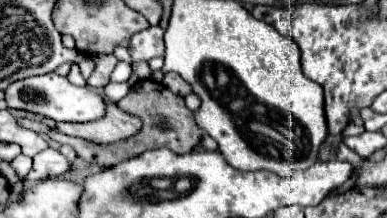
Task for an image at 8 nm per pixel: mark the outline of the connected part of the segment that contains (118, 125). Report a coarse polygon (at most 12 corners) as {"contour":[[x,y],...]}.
{"contour":[[106,100],[94,122],[58,122],[56,128],[98,144],[134,136],[142,122]]}

